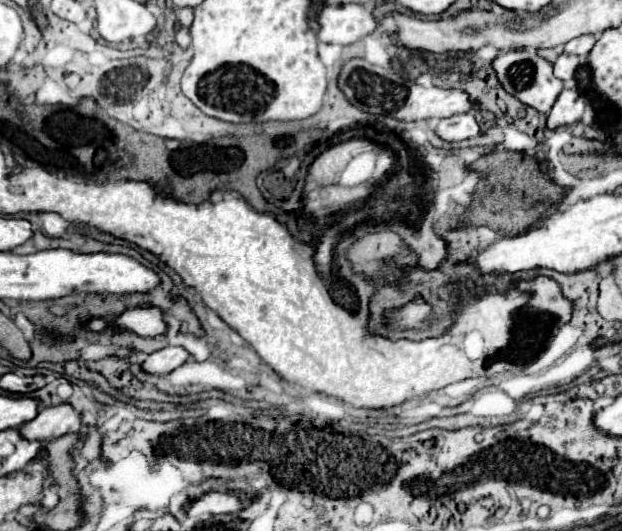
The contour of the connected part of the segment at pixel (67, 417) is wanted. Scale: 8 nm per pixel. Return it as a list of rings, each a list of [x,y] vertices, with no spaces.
[[[58,404],[52,408],[42,408],[34,420],[22,424],[18,428],[20,436],[26,440],[50,442],[64,434],[78,432],[82,428],[80,414],[74,412],[70,404]]]

